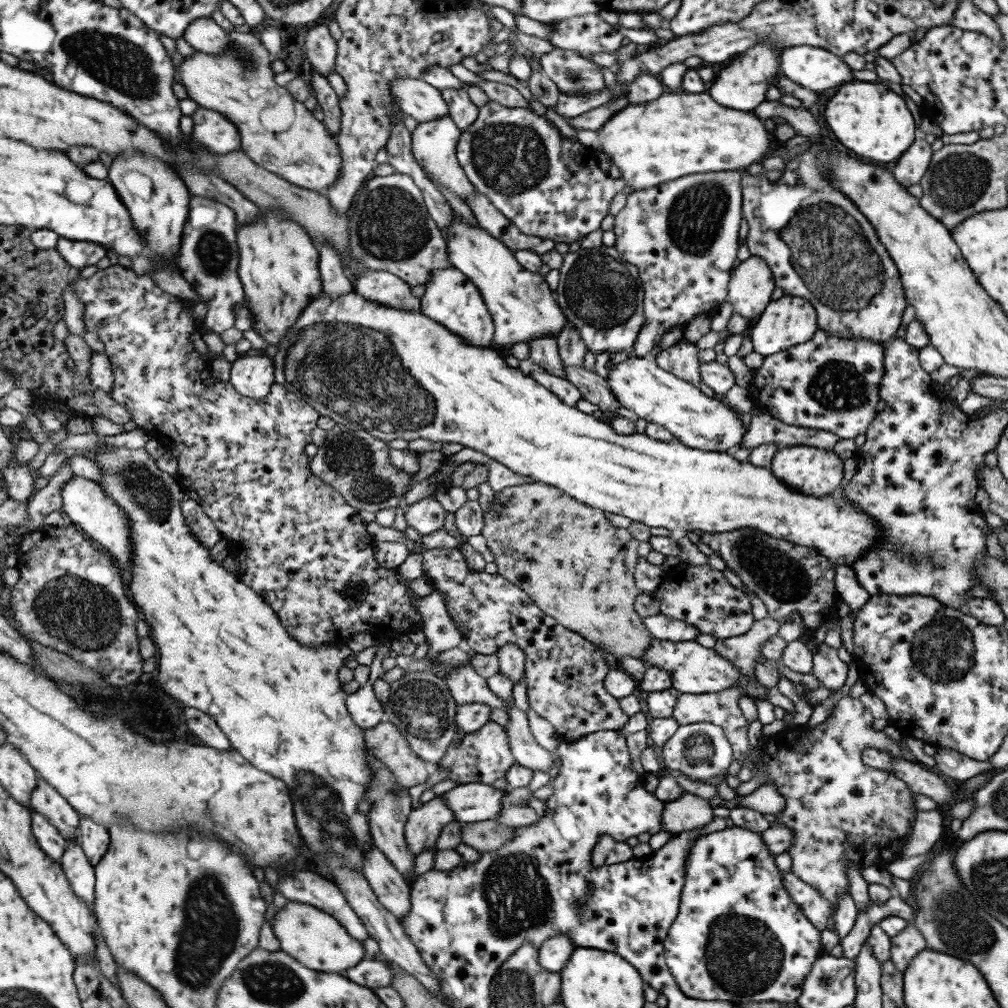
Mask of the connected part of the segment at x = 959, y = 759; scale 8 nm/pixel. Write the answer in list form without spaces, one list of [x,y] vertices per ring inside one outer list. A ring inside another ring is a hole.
[[[936,748],[932,758],[937,768],[936,771],[955,780],[966,781],[982,772],[992,770],[991,764],[987,760],[983,762],[975,761],[947,748]]]

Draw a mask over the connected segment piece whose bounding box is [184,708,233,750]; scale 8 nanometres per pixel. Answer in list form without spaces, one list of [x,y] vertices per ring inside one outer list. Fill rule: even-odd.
[[[185,708],[186,725],[206,746],[217,750],[231,750],[230,738],[218,726],[218,723],[205,712],[195,708]]]

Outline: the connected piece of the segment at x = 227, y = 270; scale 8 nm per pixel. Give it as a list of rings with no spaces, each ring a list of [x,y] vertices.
[[[193,195],[180,252],[182,276],[196,289],[202,300],[208,303],[208,313],[202,321],[209,330],[218,334],[236,326],[239,311],[247,301],[239,271],[238,228],[233,208],[217,199]]]

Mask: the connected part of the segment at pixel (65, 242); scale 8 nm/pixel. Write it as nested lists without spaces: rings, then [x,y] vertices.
[[[61,237],[58,241],[57,250],[63,258],[70,262],[75,269],[83,269],[87,266],[96,265],[99,260],[107,256],[107,249],[101,244],[93,242],[75,242]]]

